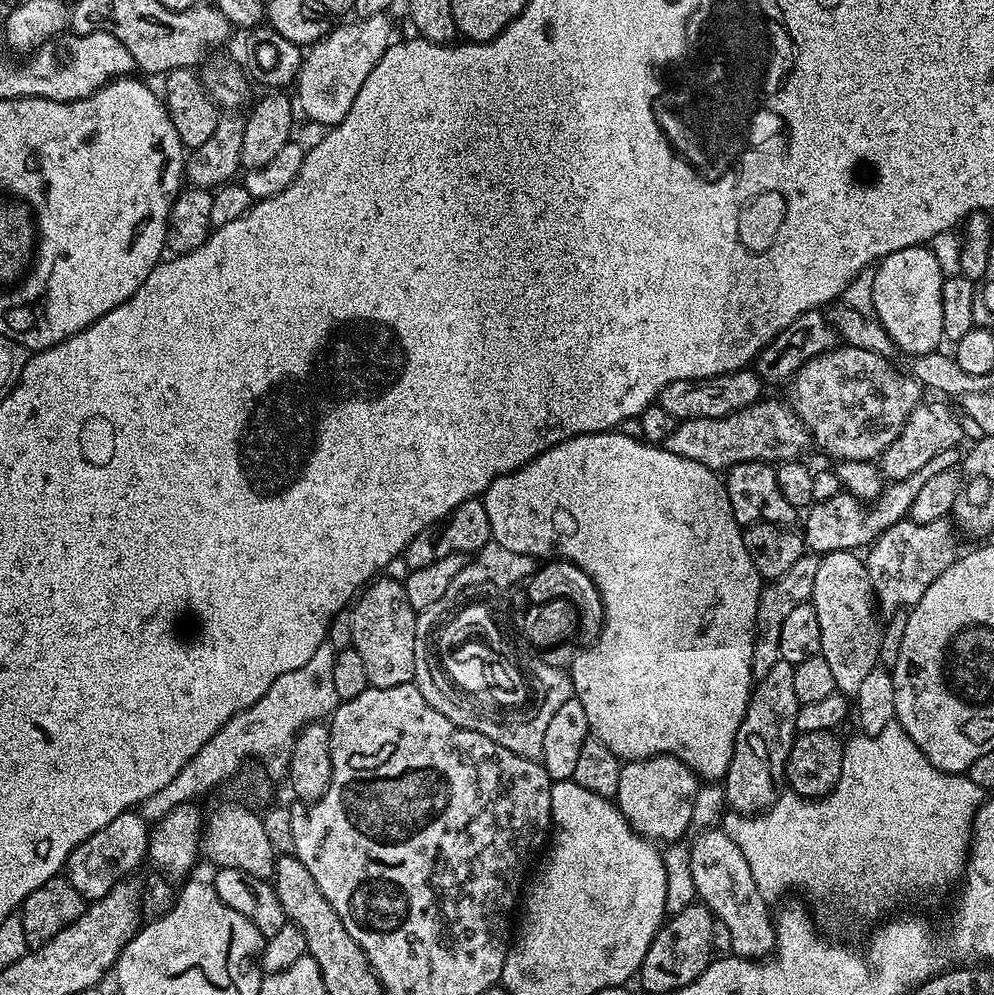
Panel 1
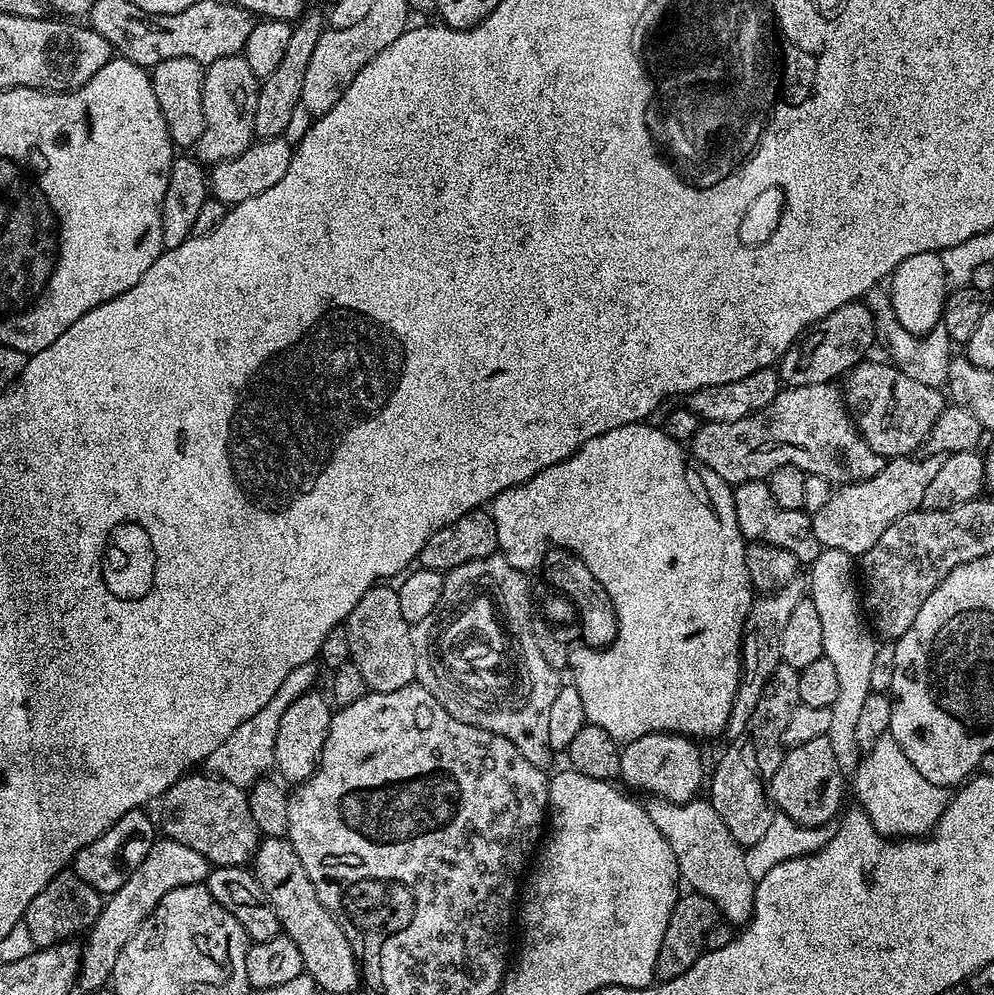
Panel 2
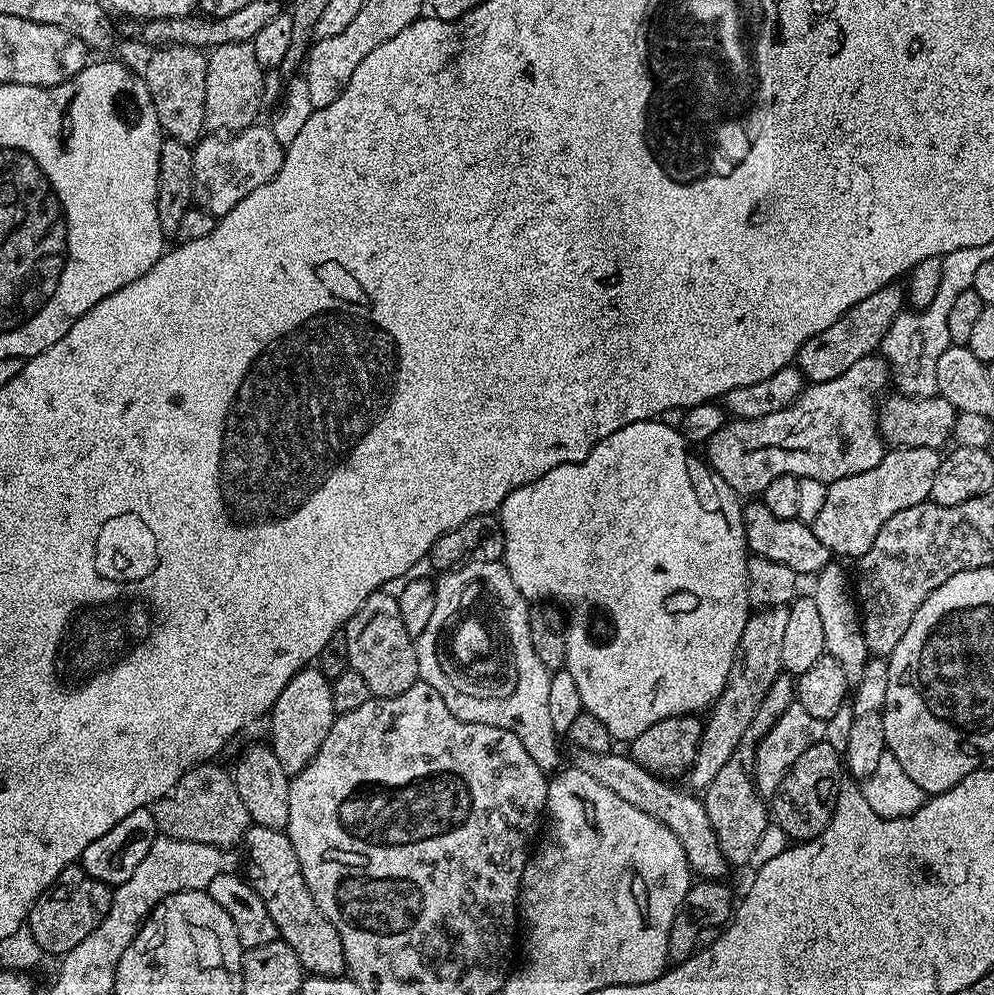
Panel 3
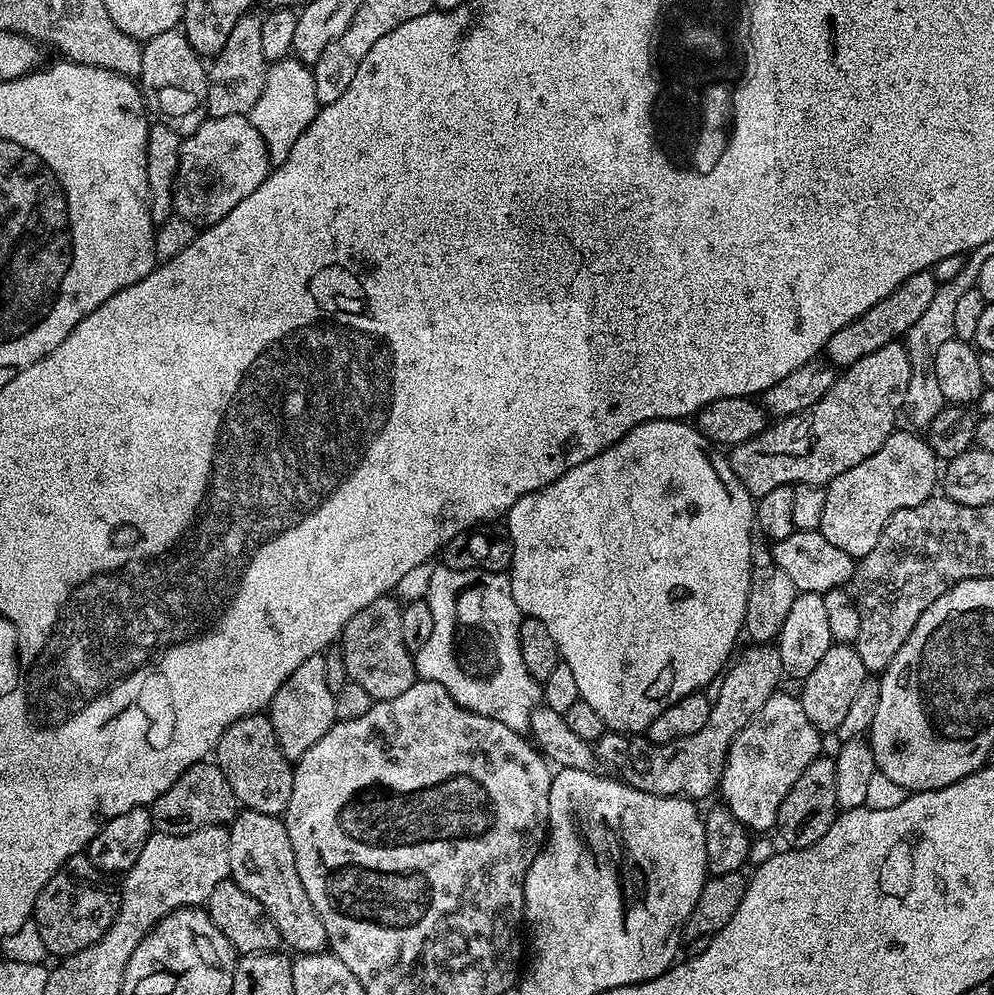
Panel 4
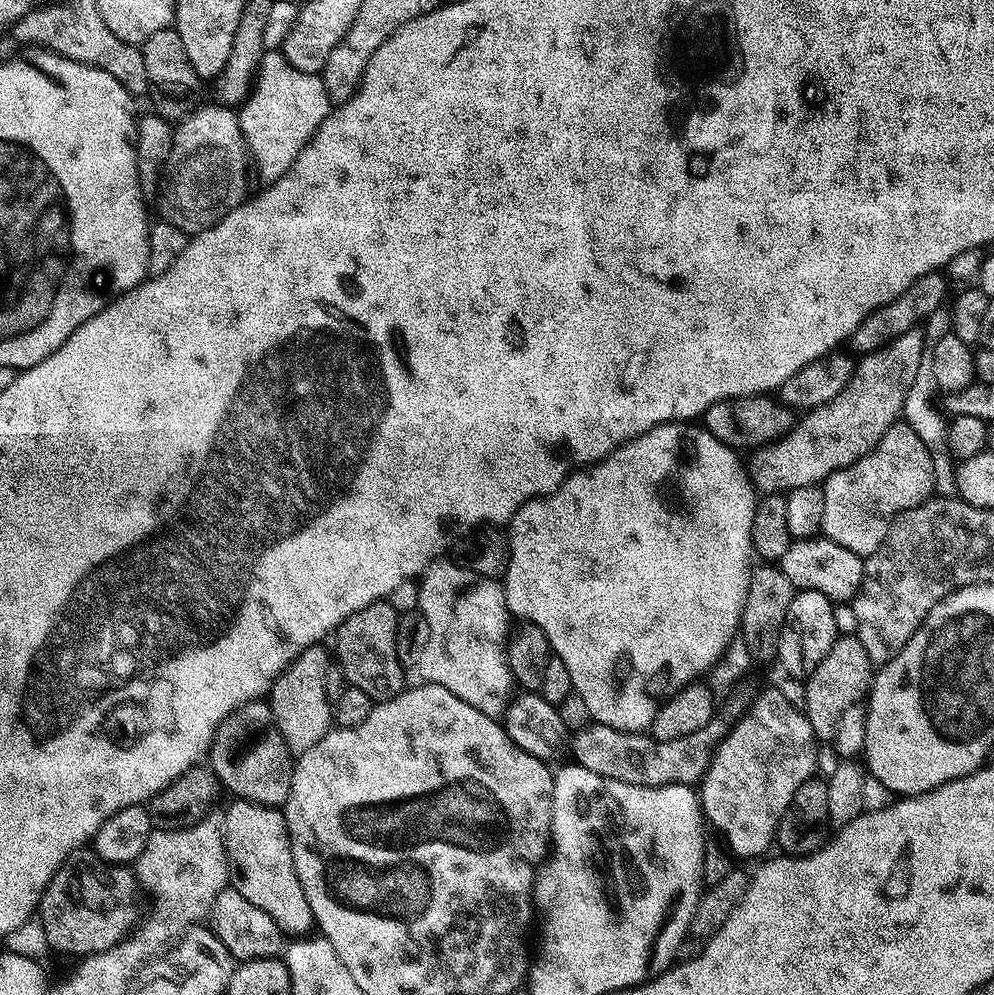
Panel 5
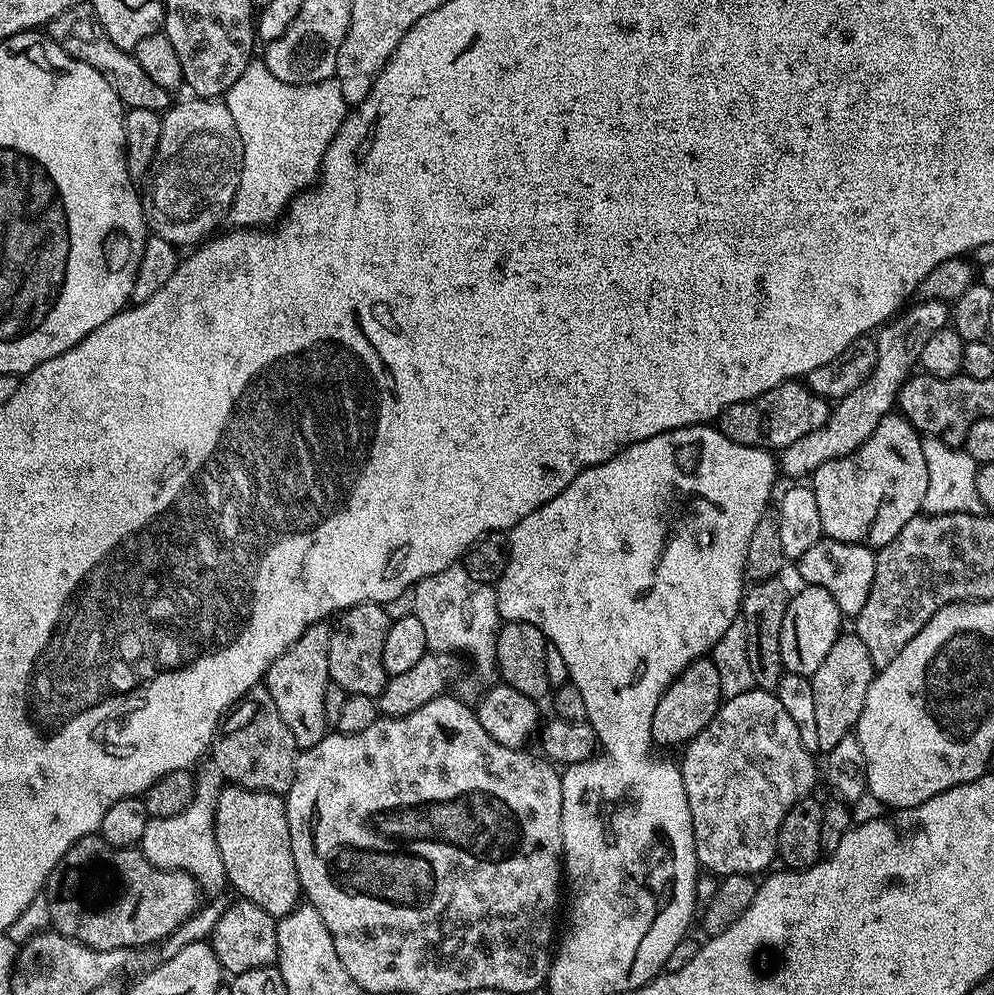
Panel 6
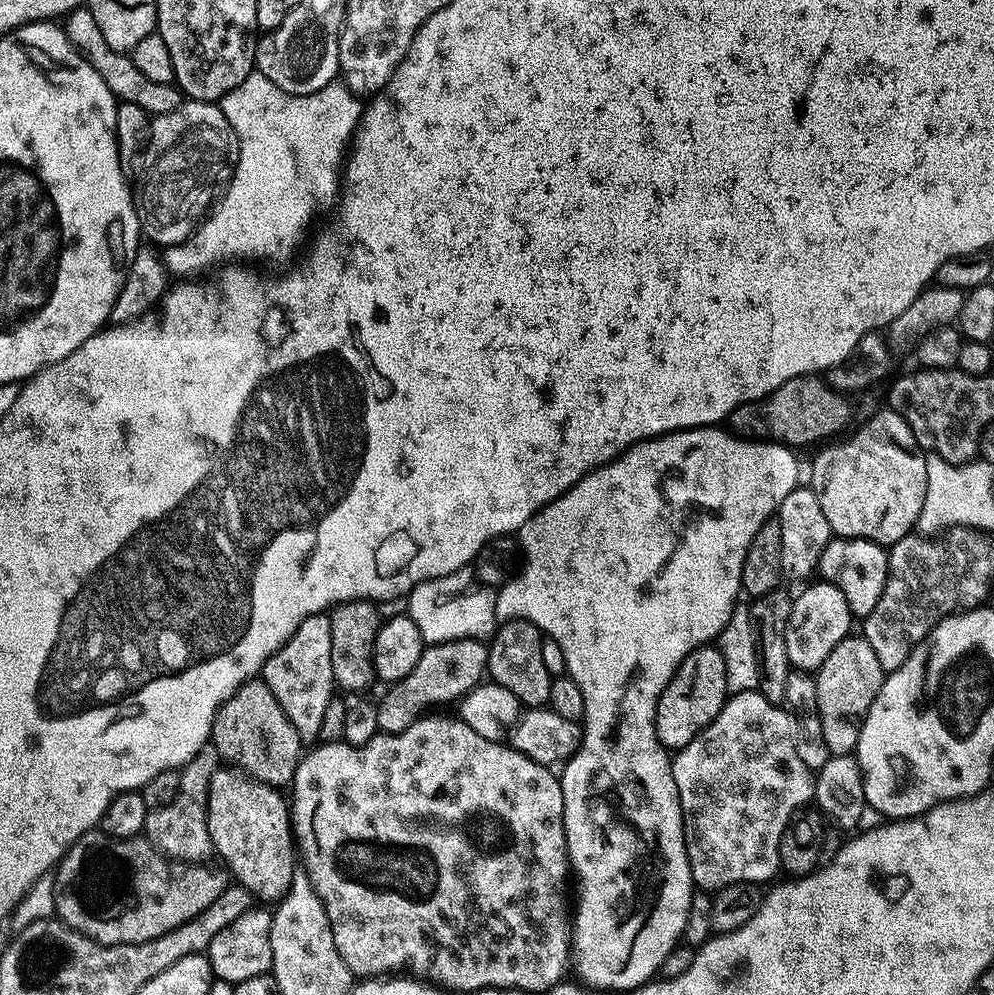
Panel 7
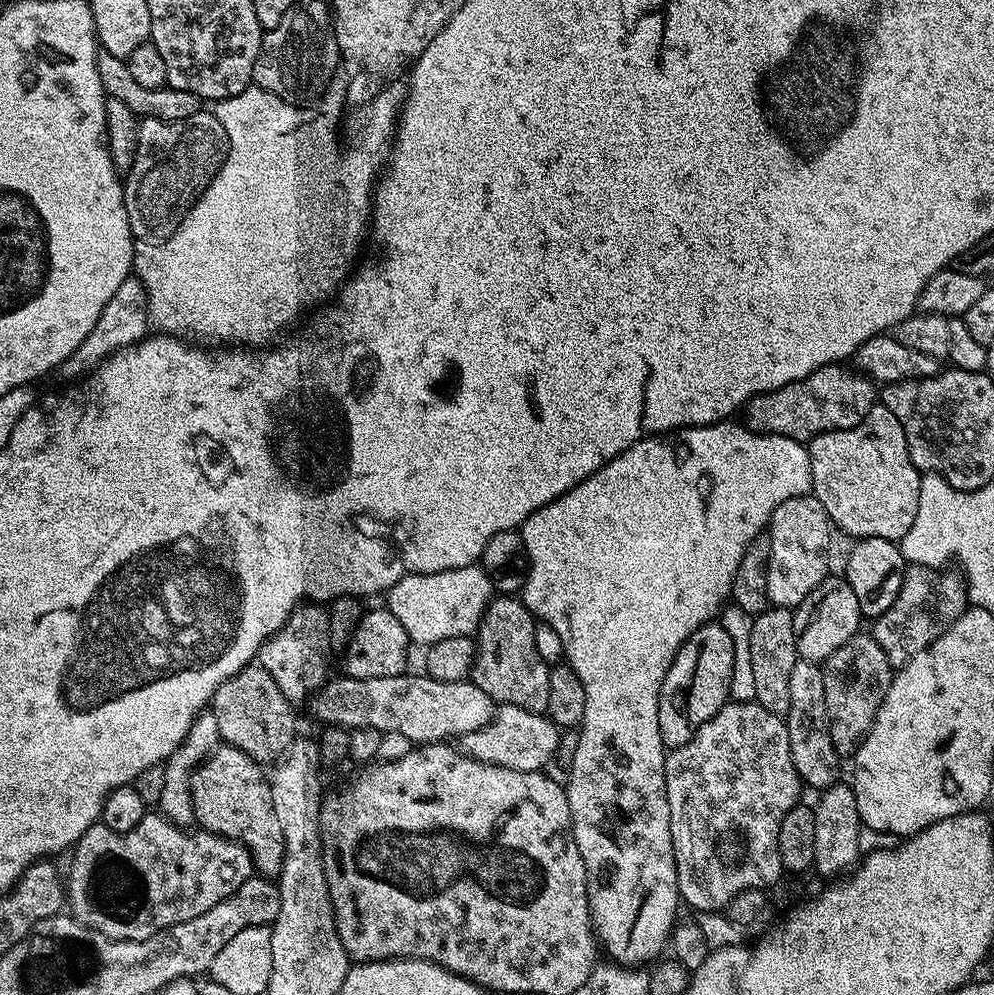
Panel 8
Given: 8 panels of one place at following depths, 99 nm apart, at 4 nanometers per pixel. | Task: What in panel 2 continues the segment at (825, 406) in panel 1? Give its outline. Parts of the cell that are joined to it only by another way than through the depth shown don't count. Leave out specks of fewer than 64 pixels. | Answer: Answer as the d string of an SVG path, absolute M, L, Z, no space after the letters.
M861 362L847 373L842 384L846 407L870 450L886 458L911 457L915 453L912 451L923 445L934 422L944 413L945 393L939 388L922 386L922 382L914 382L914 378L906 378L891 362L868 363Z

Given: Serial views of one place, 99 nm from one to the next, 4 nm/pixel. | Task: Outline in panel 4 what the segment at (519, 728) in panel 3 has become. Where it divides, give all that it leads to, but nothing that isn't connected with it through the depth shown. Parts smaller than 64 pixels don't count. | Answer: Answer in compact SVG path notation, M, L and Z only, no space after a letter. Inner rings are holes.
M440 570L440 573L428 584L426 599L430 606L430 614L434 614L434 630L430 633L432 641L444 644L450 638L454 620L472 620L484 624L490 632L496 632L504 640L502 650L502 670L492 678L492 682L480 683L467 680L460 675L451 653L445 648L427 648L414 654L416 674L419 679L438 682L438 686L446 686L446 694L458 702L466 710L474 714L482 714L486 718L494 718L494 722L502 722L502 726L510 726L510 730L521 734L527 733L532 727L532 711L538 707L542 696L541 685L526 670L526 662L522 662L520 649L520 621L522 613L518 602L514 602L512 582L508 572L487 572L486 578L476 580L472 588L466 588L467 579L471 577L470 570L453 572ZM462 588L462 590L460 590ZM462 592L456 598L452 608L452 595Z

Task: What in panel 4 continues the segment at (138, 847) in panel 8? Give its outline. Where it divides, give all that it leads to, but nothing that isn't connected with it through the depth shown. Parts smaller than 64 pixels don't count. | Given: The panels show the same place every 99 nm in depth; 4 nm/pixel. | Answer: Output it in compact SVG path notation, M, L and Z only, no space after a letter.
M81 854L68 859L56 871L54 878L50 878L50 882L46 882L42 894L38 894L34 919L42 934L42 942L46 942L46 950L49 954L56 958L72 956L78 950L86 950L86 946L98 942L98 938L102 938L102 934L106 934L106 930L110 930L120 909L120 894L117 885L115 883L112 885L108 880L111 879L100 869L94 867L88 861L87 855Z

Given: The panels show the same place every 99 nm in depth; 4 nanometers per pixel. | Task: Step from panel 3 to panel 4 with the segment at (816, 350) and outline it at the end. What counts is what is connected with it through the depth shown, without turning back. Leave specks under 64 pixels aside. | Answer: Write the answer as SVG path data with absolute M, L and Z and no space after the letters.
M931 271L910 274L910 278L898 290L886 294L882 302L878 302L866 314L854 318L842 330L838 330L828 340L826 349L827 363L843 370L849 368L858 358L866 358L866 354L874 354L874 350L882 350L882 346L897 343L907 337L910 326L930 310L930 301L934 299L938 281Z

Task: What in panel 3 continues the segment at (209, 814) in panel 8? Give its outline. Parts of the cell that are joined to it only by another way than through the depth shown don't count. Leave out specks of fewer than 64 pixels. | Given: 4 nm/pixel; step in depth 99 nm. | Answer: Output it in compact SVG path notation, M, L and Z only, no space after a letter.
M252 824L244 835L242 848L248 851L244 856L243 875L258 898L266 902L266 910L270 910L270 918L274 918L279 939L285 940L290 950L298 954L298 962L305 973L314 976L341 975L346 968L342 938L322 910L318 910L287 831Z

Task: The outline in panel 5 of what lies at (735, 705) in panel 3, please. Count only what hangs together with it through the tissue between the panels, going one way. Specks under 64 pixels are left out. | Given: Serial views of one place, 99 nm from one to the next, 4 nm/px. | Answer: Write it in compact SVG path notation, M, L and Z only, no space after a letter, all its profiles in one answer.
M713 718L694 734L686 738L656 740L644 732L623 732L606 726L589 722L585 728L575 729L570 736L571 759L581 768L590 770L599 776L614 778L618 782L630 782L634 786L666 786L667 784L699 785L704 779L704 772L712 760L716 745L730 727L729 721Z

